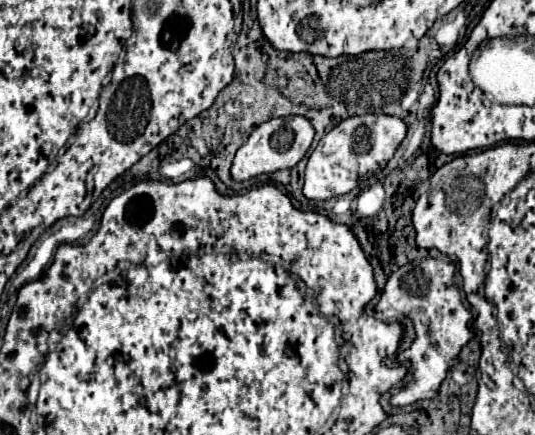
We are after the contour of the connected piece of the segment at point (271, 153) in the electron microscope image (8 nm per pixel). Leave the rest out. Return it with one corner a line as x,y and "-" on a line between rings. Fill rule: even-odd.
287,115
287,117
271,119
259,125
235,155
235,161
231,167
233,179
245,181
245,179
251,179
263,173
273,173
273,171
295,167
305,157
307,149
311,147
313,135
315,135
313,125
303,115

